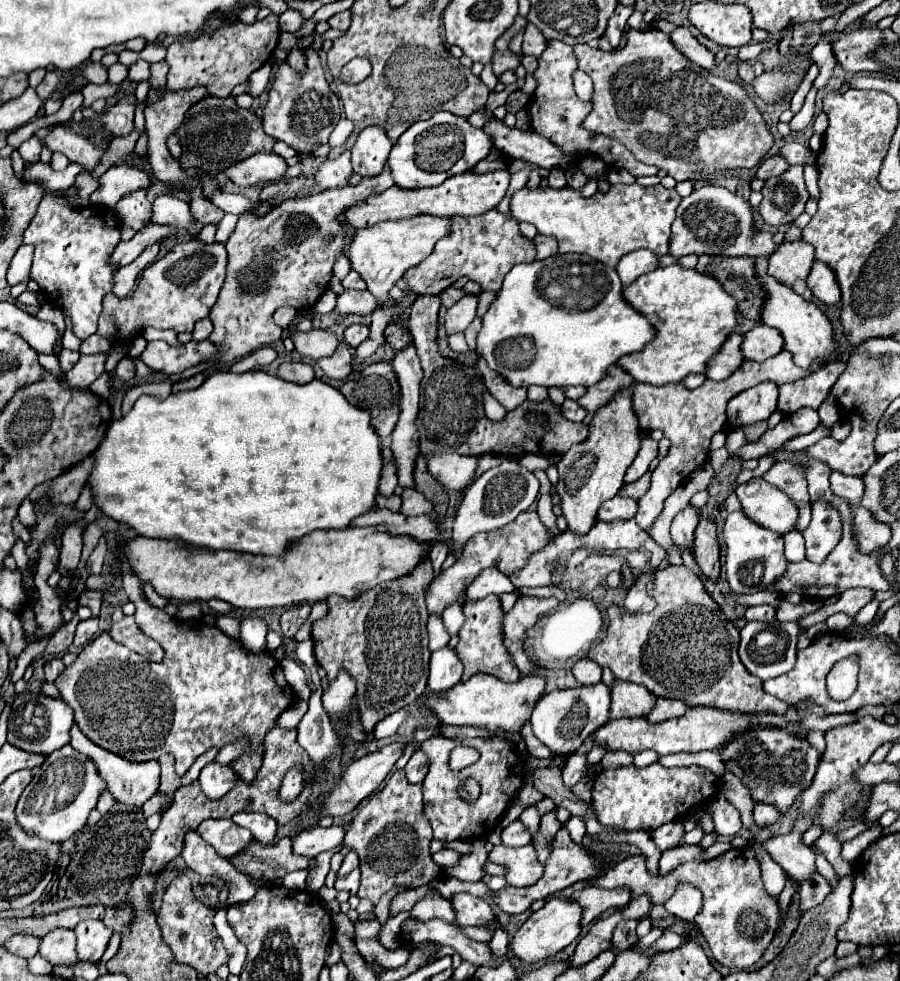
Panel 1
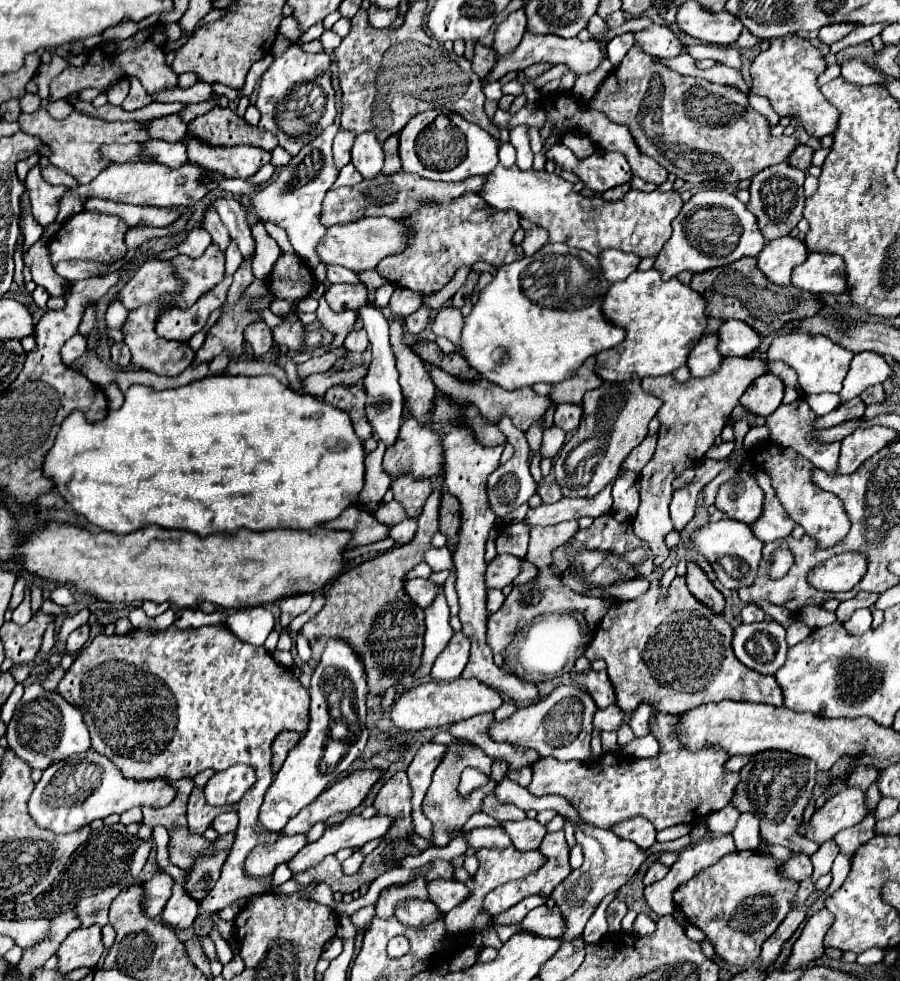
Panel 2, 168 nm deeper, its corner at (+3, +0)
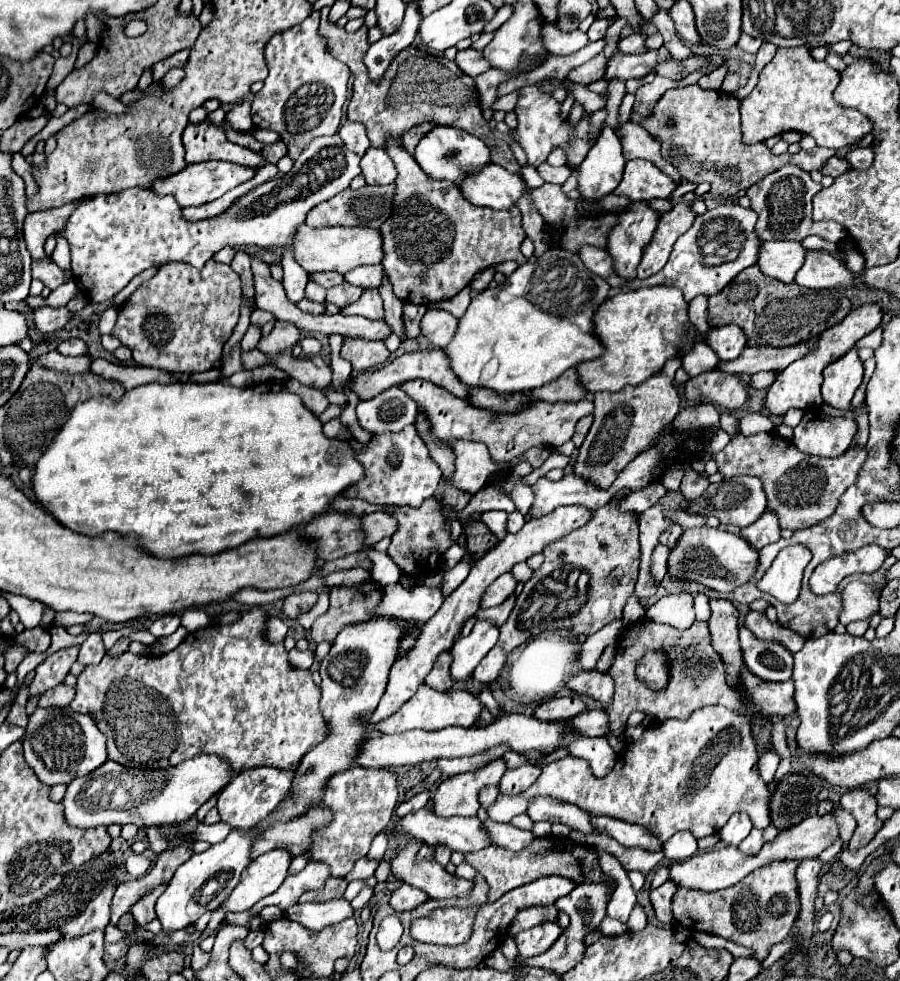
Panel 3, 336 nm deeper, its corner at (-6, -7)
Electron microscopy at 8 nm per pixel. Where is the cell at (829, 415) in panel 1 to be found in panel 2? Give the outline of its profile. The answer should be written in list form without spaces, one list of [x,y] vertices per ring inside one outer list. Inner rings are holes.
[[[789,331],[773,341],[771,349],[767,351],[767,359],[779,359],[791,365],[797,371],[799,385],[803,387],[805,393],[823,393],[823,391],[839,393],[841,383],[849,371],[849,363],[853,359],[853,351],[839,347],[837,343],[833,343],[823,335],[813,337],[813,335],[803,335],[799,331]]]

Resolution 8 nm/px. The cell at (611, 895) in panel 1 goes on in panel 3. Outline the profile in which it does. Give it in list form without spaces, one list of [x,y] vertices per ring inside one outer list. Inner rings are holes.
[[[542,922],[530,930],[514,934],[514,942],[520,950],[520,958],[530,958],[544,954],[562,934],[564,930],[556,922]]]

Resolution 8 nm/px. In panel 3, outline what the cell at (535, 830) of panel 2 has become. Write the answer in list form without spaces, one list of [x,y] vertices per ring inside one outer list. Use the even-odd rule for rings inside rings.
[[[488,820],[484,822],[488,834],[492,834],[492,842],[500,848],[506,848],[506,850],[512,850],[512,852],[520,852],[524,850],[534,834],[528,832],[528,830],[522,830],[522,828],[516,828],[512,824],[498,824],[494,820]]]

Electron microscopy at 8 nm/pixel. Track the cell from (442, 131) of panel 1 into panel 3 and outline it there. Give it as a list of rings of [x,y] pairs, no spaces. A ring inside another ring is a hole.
[[[436,126],[420,140],[420,144],[416,146],[414,158],[420,164],[420,168],[424,170],[424,174],[428,174],[430,178],[446,180],[446,182],[452,182],[458,186],[464,178],[482,172],[482,168],[490,164],[490,148],[480,138],[472,136],[470,132],[466,132],[462,128]]]

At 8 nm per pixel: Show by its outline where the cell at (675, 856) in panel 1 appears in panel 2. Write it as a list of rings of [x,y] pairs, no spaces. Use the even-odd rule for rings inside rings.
[[[653,863],[653,865],[645,871],[643,883],[645,883],[645,885],[651,885],[651,883],[655,883],[655,881],[661,881],[665,875],[667,875],[667,867],[661,865],[661,863]]]

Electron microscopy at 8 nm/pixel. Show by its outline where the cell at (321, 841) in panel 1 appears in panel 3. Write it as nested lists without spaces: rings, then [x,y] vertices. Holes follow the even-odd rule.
[[[284,848],[266,852],[250,862],[248,870],[244,870],[236,890],[228,896],[228,900],[212,914],[208,922],[210,930],[216,930],[228,912],[244,912],[250,910],[256,902],[276,892],[284,878],[288,876],[288,868],[292,862],[292,854]]]

